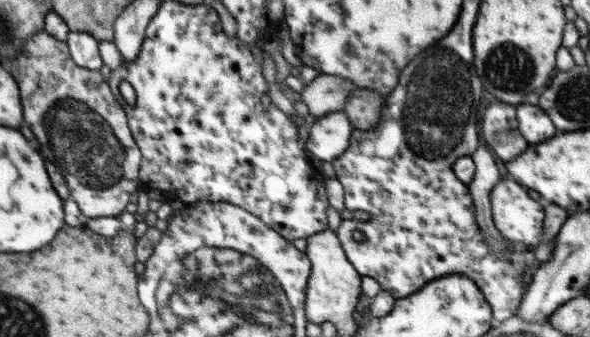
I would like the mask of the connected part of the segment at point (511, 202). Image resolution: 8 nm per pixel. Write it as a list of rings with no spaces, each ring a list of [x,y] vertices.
[[[502,179],[492,190],[489,195],[491,200],[491,212],[495,228],[503,234],[503,238],[525,245],[539,245],[543,240],[543,228],[546,214],[544,213],[544,204],[537,202],[529,197],[525,190],[517,182]]]

